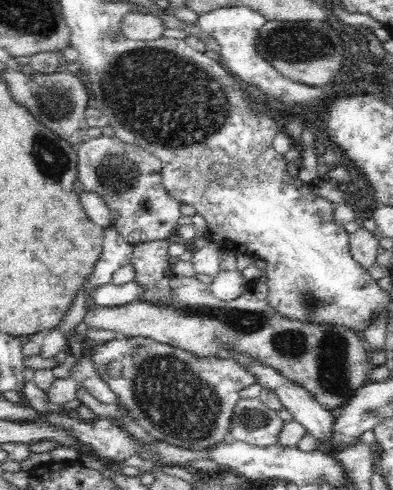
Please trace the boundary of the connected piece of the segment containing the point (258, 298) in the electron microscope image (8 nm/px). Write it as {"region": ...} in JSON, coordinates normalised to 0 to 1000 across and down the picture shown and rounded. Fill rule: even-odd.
{"region":[[[440,563],[427,580],[438,602],[427,620],[384,618],[384,614],[333,616],[313,624],[257,627],[242,624],[211,649],[211,657],[242,671],[288,673],[300,686],[382,690],[410,702],[433,702],[445,710],[463,710],[483,722],[527,731],[588,733],[588,718],[636,722],[662,743],[684,747],[712,759],[712,767],[779,792],[802,816],[842,839],[873,831],[906,800],[936,780],[936,767],[949,753],[939,741],[941,724],[926,708],[926,692],[880,669],[840,665],[840,661],[791,661],[763,653],[725,651],[705,643],[677,620],[684,596],[684,573],[667,563],[659,571],[631,582],[623,596],[598,612],[570,614],[552,608],[534,590],[534,582],[506,573],[499,565]]]}

